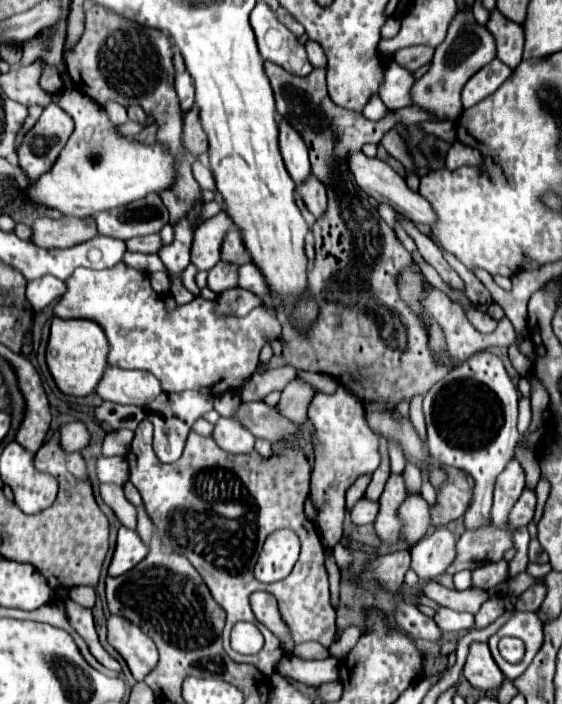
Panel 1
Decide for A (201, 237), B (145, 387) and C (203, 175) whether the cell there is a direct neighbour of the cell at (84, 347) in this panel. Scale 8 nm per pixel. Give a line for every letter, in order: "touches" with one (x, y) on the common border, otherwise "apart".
A: apart
B: touches (101, 378)
C: apart

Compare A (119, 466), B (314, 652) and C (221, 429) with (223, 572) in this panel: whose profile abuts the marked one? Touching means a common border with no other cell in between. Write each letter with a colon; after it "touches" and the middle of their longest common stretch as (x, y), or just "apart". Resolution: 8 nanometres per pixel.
A: touches (128, 468)
B: touches (313, 641)
C: touches (229, 452)

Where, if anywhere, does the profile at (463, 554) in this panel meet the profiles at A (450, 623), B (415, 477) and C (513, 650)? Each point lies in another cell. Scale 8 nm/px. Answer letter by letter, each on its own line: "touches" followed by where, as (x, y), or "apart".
A: apart
B: apart
C: apart

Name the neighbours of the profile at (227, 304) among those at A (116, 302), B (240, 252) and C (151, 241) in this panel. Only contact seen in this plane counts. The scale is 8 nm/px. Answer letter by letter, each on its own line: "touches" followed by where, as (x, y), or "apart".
A: touches (234, 314)
B: apart
C: apart

